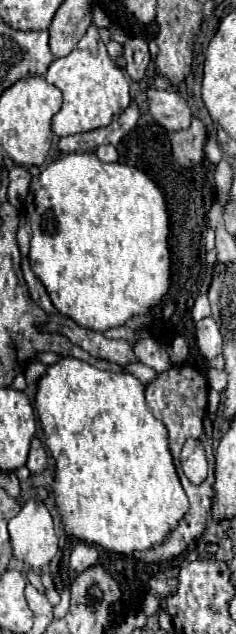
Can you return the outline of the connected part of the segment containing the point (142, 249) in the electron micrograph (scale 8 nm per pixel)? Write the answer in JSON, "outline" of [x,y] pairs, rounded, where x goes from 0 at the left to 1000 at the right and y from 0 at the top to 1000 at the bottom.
{"outline":[[[297,241],[297,244],[212,257],[169,276],[153,276],[136,282],[102,330],[110,330],[110,336],[127,342],[127,352],[136,352],[136,383],[127,383],[127,402],[119,402],[127,415],[136,415],[136,427],[186,446],[186,453],[195,453],[212,472],[220,472],[220,481],[263,497],[314,503],[339,516],[441,525],[475,516],[534,513],[534,506],[559,503],[568,497],[610,497],[644,484],[678,481],[695,465],[720,459],[720,450],[729,450],[729,405],[720,405],[720,390],[712,390],[712,371],[720,371],[712,326],[703,326],[695,308],[669,298],[669,292],[619,273],[602,273],[593,267],[551,263],[551,260],[517,260],[517,257],[441,257],[398,241]]]}

